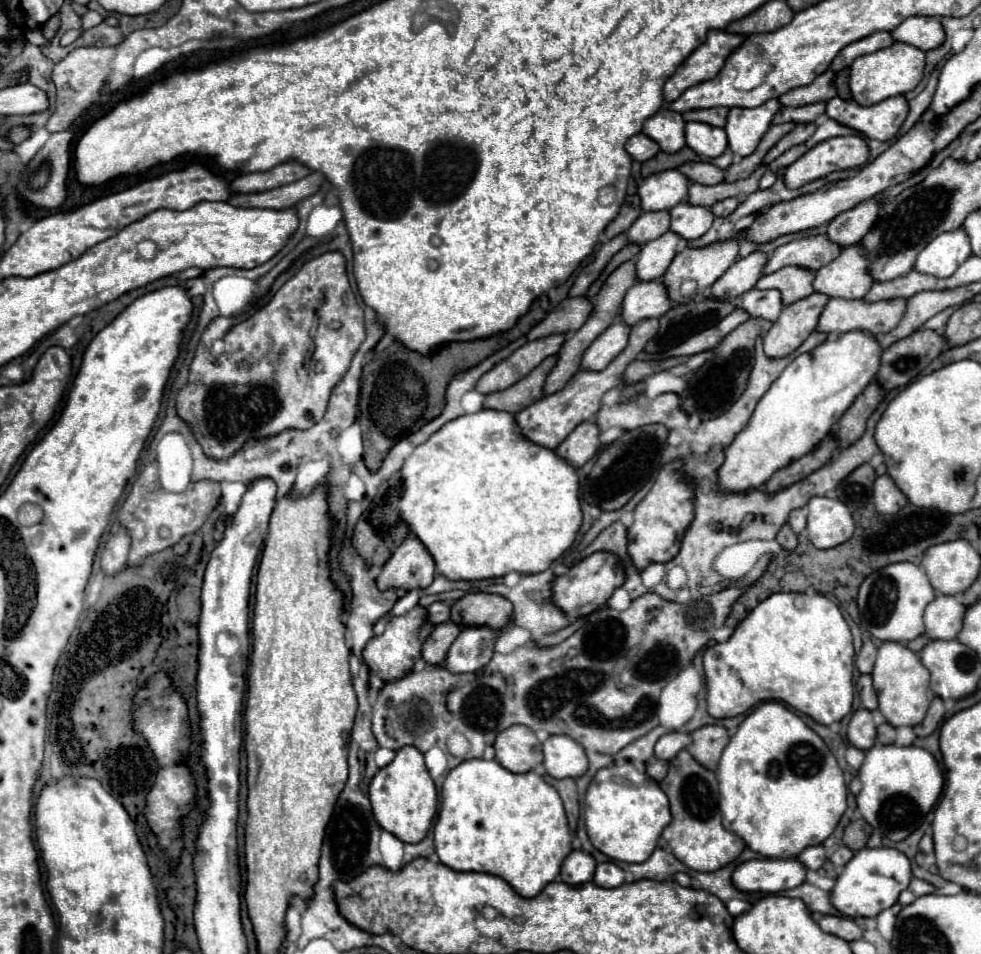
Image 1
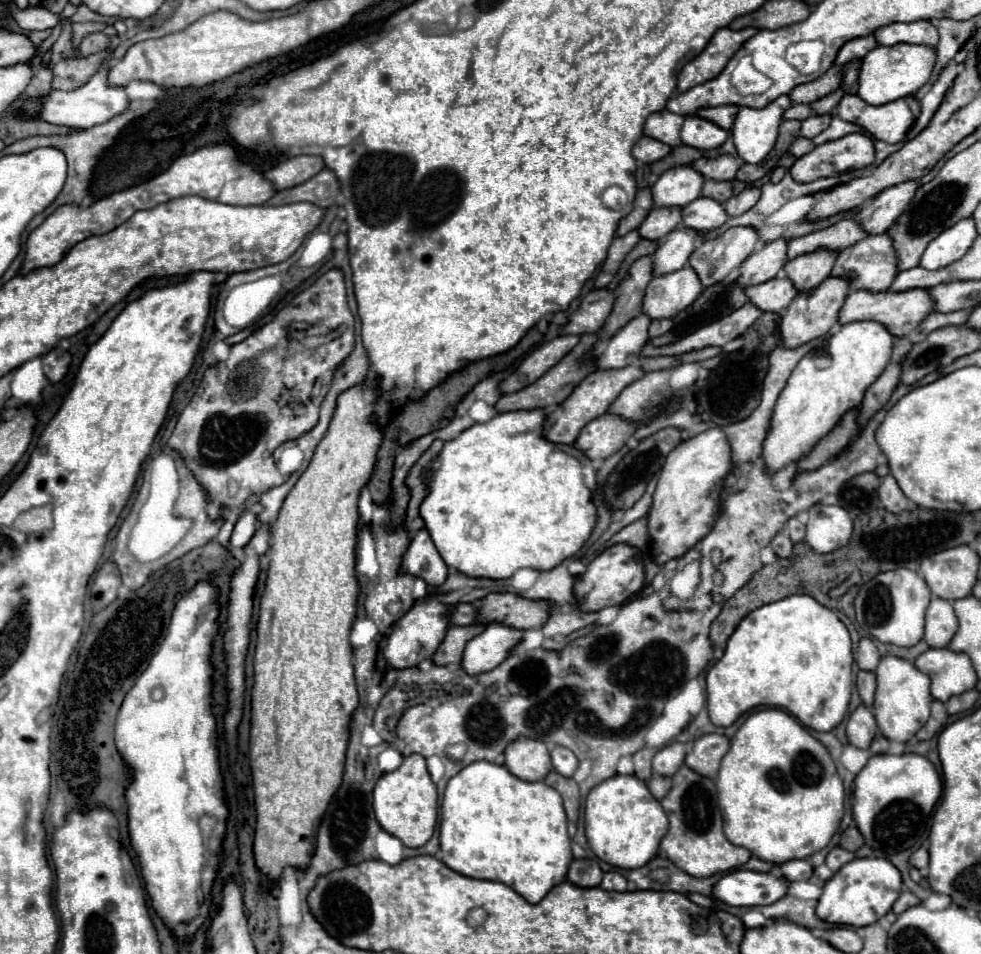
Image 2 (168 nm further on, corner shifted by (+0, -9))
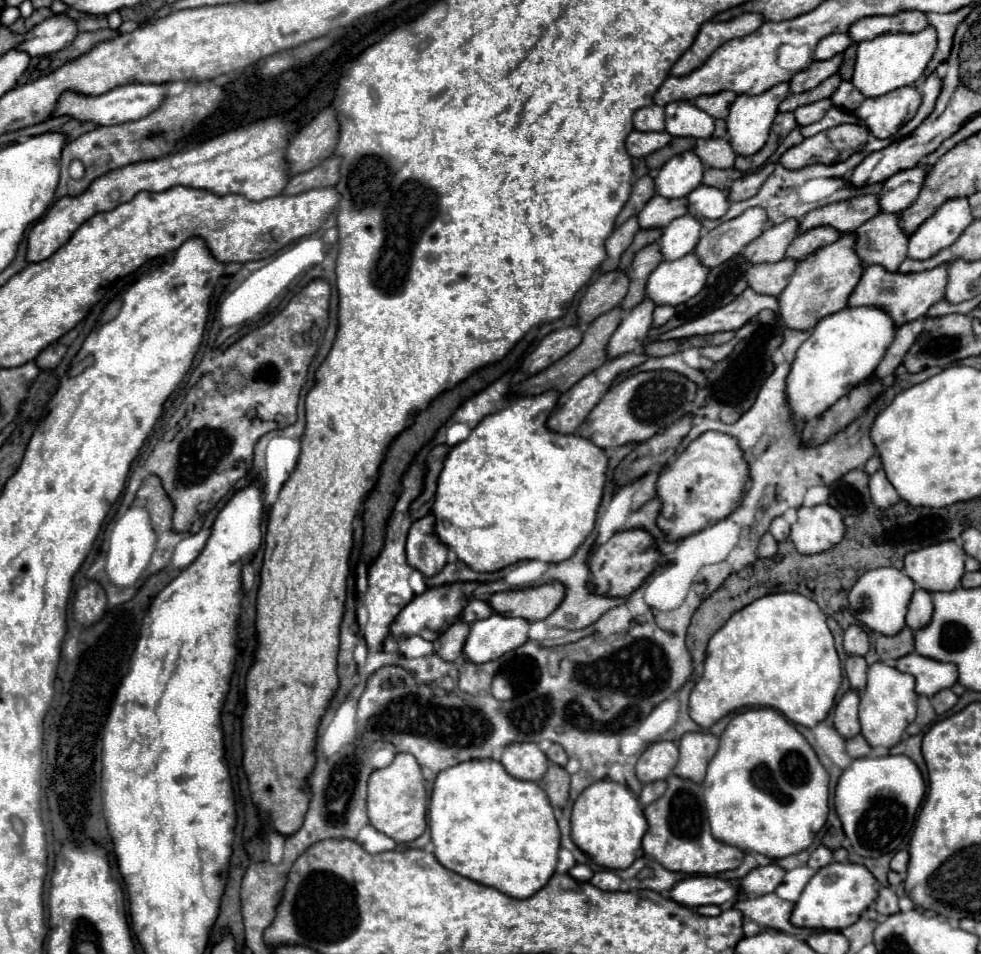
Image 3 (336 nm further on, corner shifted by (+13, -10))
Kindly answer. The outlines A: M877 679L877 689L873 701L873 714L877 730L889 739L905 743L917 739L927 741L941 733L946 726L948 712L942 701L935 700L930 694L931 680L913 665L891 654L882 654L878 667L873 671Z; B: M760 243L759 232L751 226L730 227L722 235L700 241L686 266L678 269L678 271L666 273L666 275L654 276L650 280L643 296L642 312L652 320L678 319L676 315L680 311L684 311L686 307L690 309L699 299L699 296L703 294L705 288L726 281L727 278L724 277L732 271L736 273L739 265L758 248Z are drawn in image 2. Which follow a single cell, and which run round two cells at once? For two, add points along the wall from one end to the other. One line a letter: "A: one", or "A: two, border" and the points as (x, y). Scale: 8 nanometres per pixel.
A: two, border (934, 699), (931, 702), (929, 716), (915, 733), (915, 738)
B: two, border (689, 264), (697, 276), (704, 288)

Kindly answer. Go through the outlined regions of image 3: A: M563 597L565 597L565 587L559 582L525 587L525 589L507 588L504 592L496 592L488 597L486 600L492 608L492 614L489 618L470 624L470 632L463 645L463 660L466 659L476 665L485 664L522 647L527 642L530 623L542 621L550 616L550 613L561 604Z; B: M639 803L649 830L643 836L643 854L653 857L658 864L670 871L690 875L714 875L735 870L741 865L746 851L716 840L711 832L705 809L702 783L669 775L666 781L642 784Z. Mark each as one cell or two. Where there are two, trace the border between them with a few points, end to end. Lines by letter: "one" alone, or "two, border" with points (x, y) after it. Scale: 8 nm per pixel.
A: two, border (492, 613), (508, 617), (521, 617), (529, 623)
B: two, border (666, 781), (662, 794), (643, 807)

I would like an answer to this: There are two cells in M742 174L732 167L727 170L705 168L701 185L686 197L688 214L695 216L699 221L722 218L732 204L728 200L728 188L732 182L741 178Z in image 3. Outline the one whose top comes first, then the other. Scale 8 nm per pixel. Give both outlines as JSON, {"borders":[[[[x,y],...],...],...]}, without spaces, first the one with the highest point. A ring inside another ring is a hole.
{"borders":[[[[705,168],[701,185],[717,188],[717,190],[728,191],[732,182],[741,178],[743,173],[727,168],[727,170],[717,170],[715,168]]],[[[703,185],[697,186],[686,197],[688,214],[695,216],[699,221],[722,218],[731,204],[732,202],[728,200],[728,191]]]]}

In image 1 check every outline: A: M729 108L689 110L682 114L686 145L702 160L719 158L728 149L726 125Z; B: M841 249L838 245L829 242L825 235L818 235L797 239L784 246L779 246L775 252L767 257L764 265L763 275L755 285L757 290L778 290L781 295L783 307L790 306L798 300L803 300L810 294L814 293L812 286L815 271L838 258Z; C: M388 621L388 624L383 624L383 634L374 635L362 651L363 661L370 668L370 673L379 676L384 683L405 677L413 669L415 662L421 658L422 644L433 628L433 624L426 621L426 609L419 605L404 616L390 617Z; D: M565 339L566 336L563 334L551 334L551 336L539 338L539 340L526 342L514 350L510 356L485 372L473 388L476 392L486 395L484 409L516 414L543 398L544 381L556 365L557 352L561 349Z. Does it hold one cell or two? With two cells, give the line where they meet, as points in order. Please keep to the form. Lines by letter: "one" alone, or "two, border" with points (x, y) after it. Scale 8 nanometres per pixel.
A: two, border (685, 123), (687, 121), (702, 121), (722, 129)
B: two, border (814, 271), (796, 265), (784, 265), (776, 271), (763, 275)
C: one
D: two, border (556, 355), (545, 357), (524, 377), (521, 377), (513, 384), (486, 395)

